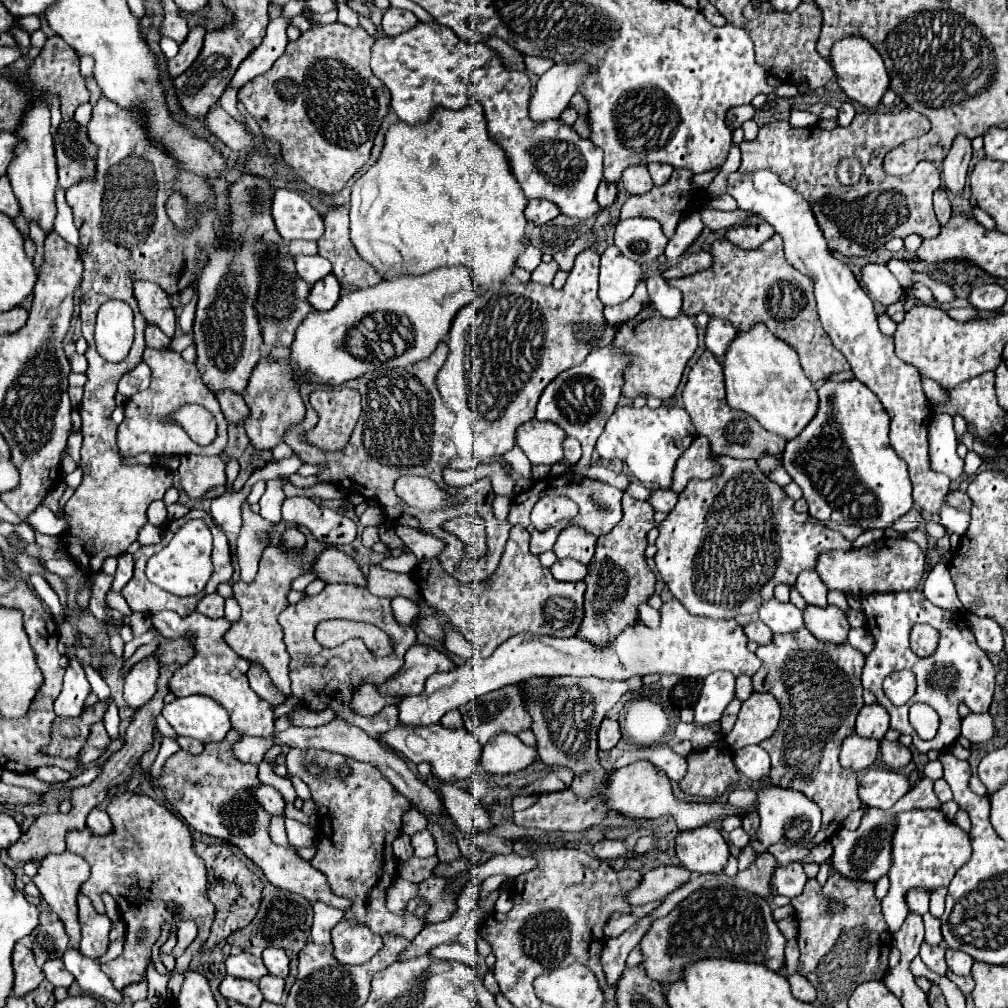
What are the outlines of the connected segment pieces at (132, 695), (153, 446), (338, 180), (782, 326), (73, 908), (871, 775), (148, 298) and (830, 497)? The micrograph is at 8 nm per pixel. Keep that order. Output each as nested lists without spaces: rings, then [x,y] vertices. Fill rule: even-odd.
[[[156,655],[138,661],[126,675],[124,701],[134,709],[146,705],[158,689],[156,687],[158,675],[160,675],[160,659]]]
[[[146,347],[146,351],[144,351],[144,363],[148,363],[152,367],[152,383],[146,391],[140,391],[126,401],[126,405],[124,405],[126,417],[118,427],[118,445],[120,445],[120,451],[124,453],[124,457],[134,457],[144,451],[158,455],[158,457],[162,457],[162,455],[188,455],[188,453],[220,455],[226,447],[226,441],[228,441],[228,433],[226,433],[228,423],[224,419],[218,399],[204,385],[196,365],[184,361],[182,355],[172,349],[150,349],[150,347]],[[184,403],[200,403],[216,417],[218,437],[210,447],[196,445],[182,427],[166,421],[166,417]]]
[[[342,23],[312,25],[300,39],[287,44],[284,54],[268,73],[246,83],[238,91],[238,99],[256,119],[262,135],[280,145],[282,161],[288,163],[310,187],[324,193],[342,191],[346,181],[368,163],[374,137],[384,115],[388,113],[390,93],[370,71],[372,45],[374,37],[362,27],[352,29]]]
[[[772,235],[758,249],[742,249],[728,239],[720,239],[710,245],[708,253],[712,255],[712,265],[708,269],[668,281],[672,287],[682,291],[682,311],[688,317],[696,317],[704,311],[710,317],[730,321],[736,331],[746,331],[762,321],[776,337],[784,339],[798,351],[802,369],[814,383],[826,381],[832,373],[850,369],[848,361],[832,345],[818,319],[814,281],[788,265],[782,253],[780,235]]]
[[[48,853],[40,865],[38,865],[38,875],[32,879],[36,883],[36,887],[40,889],[44,901],[50,905],[52,911],[58,913],[60,921],[64,923],[66,927],[66,933],[70,937],[70,945],[72,947],[80,947],[80,923],[78,923],[78,905],[76,905],[76,895],[80,891],[80,885],[90,877],[90,867],[88,863],[74,855],[74,853],[62,853],[62,855],[56,855],[56,853]]]
[[[872,767],[862,777],[858,795],[868,807],[890,809],[902,795],[910,791],[910,787],[910,777],[906,773]]]
[[[134,281],[132,291],[146,321],[156,323],[172,339],[176,331],[176,317],[164,289],[152,281]]]
[[[858,379],[848,383],[824,383],[818,389],[818,411],[816,417],[786,445],[782,459],[784,469],[792,481],[804,491],[810,515],[820,521],[836,521],[848,525],[860,525],[862,529],[888,529],[898,517],[906,515],[912,501],[912,485],[904,461],[894,453],[888,443],[890,417],[884,411],[878,397],[862,385]]]

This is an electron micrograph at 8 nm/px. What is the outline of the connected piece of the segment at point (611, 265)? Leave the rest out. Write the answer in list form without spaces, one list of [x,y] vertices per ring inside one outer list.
[[[608,247],[600,259],[600,299],[604,305],[620,305],[630,299],[642,281],[640,265],[624,257],[616,247]]]

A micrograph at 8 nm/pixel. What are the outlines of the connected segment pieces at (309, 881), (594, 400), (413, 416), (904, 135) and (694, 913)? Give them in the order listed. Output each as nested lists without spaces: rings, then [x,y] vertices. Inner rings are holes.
[[[232,729],[224,741],[204,745],[204,751],[200,755],[178,751],[176,755],[168,757],[156,781],[152,779],[150,771],[146,773],[146,777],[150,779],[152,787],[164,793],[168,803],[176,809],[176,813],[182,815],[182,819],[192,829],[210,837],[230,841],[232,845],[242,849],[244,855],[264,871],[266,879],[272,885],[298,893],[308,901],[324,901],[326,905],[332,905],[338,909],[352,907],[352,901],[332,893],[324,873],[314,869],[308,861],[304,861],[300,855],[292,853],[290,849],[284,849],[272,843],[268,835],[272,815],[264,811],[262,805],[258,805],[256,797],[250,793],[256,785],[260,785],[258,765],[242,763],[240,759],[234,757],[230,749],[240,739],[242,735]]]
[[[608,345],[604,349],[592,351],[582,365],[576,365],[564,373],[560,373],[542,393],[536,409],[538,421],[552,421],[558,427],[564,429],[566,435],[578,439],[582,443],[582,459],[576,465],[578,469],[586,469],[590,465],[590,455],[594,451],[594,445],[598,437],[604,431],[606,421],[616,409],[616,403],[620,399],[620,385],[622,385],[622,371],[624,365],[628,365],[630,357],[616,351],[614,345]]]
[[[442,341],[428,359],[422,359],[414,365],[376,371],[376,373],[364,373],[358,379],[346,381],[342,387],[352,387],[358,393],[362,393],[362,413],[360,413],[360,419],[358,419],[356,429],[352,433],[352,441],[348,443],[348,449],[344,449],[340,453],[320,453],[320,449],[314,449],[312,445],[300,441],[300,435],[316,425],[318,415],[310,407],[309,402],[309,394],[316,388],[310,381],[300,382],[300,379],[298,379],[298,389],[300,389],[300,395],[302,395],[304,405],[306,405],[306,417],[298,425],[292,425],[284,433],[284,443],[290,445],[294,449],[294,453],[304,463],[314,463],[314,465],[320,467],[320,471],[316,475],[320,481],[334,483],[334,485],[346,485],[348,491],[354,491],[354,493],[360,493],[366,499],[378,501],[378,505],[382,507],[382,511],[386,515],[384,523],[388,527],[408,525],[416,531],[422,531],[422,533],[428,533],[428,535],[434,535],[434,537],[442,539],[442,543],[446,545],[442,549],[442,553],[438,555],[438,561],[440,561],[442,569],[446,573],[450,573],[456,581],[470,583],[474,579],[474,577],[470,577],[470,573],[456,571],[458,561],[464,557],[464,543],[456,535],[442,531],[440,525],[444,521],[450,521],[450,519],[460,517],[460,515],[480,515],[486,523],[488,545],[506,545],[508,531],[510,531],[512,525],[504,523],[504,527],[502,527],[494,519],[494,513],[492,513],[494,493],[492,493],[490,479],[484,477],[484,479],[480,479],[480,481],[476,481],[468,487],[460,487],[456,491],[452,487],[448,487],[442,479],[442,471],[448,467],[450,459],[458,457],[458,451],[456,451],[454,441],[452,441],[452,437],[454,437],[452,425],[456,423],[456,415],[454,415],[452,409],[448,409],[444,405],[444,401],[442,401],[442,397],[436,389],[436,373],[442,369],[442,365],[446,361],[446,355],[448,355],[448,345]],[[402,475],[430,477],[442,489],[448,489],[450,493],[462,495],[470,501],[466,505],[462,505],[460,509],[440,509],[436,513],[410,509],[394,493],[394,483]]]
[[[902,109],[900,113],[856,113],[850,127],[836,127],[832,131],[818,125],[796,129],[788,121],[770,121],[760,129],[756,141],[744,141],[740,145],[740,171],[768,169],[778,173],[786,185],[810,201],[830,251],[846,257],[868,257],[894,237],[904,239],[912,233],[936,237],[936,231],[940,231],[932,209],[932,193],[940,187],[940,173],[934,163],[922,161],[910,175],[902,177],[892,177],[882,167],[882,159],[900,141],[920,137],[930,128],[928,117],[914,109]],[[842,157],[858,157],[862,161],[864,173],[856,185],[846,187],[838,181],[836,165]]]
[[[716,885],[694,891],[666,917],[656,919],[640,945],[648,977],[666,985],[678,981],[690,963],[702,959],[762,963],[772,971],[780,971],[784,967],[786,937],[780,933],[766,899],[732,885]]]

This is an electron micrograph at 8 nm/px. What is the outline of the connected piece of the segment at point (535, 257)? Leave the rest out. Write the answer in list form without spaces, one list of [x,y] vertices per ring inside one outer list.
[[[528,237],[524,239],[524,243],[526,243],[526,249],[524,249],[524,253],[518,255],[516,267],[522,267],[522,269],[526,269],[526,271],[534,271],[534,269],[540,265],[540,255],[542,255],[542,253],[540,253],[538,247],[534,247],[534,245],[530,243]]]

